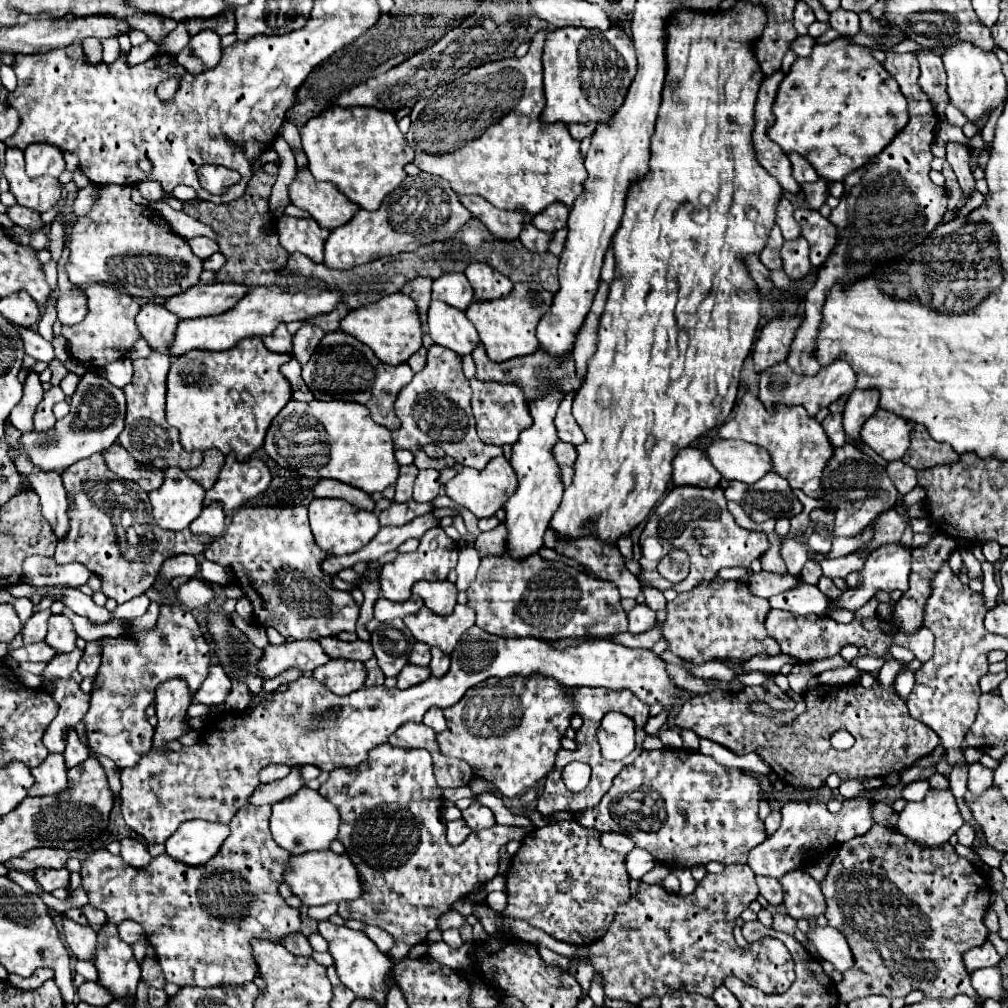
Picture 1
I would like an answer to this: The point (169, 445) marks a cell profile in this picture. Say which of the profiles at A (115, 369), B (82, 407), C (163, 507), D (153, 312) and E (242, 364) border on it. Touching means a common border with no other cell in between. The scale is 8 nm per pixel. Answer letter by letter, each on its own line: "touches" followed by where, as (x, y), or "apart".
A: touches (131, 376)
B: touches (125, 413)
C: touches (175, 466)
D: touches (161, 352)
E: touches (165, 414)

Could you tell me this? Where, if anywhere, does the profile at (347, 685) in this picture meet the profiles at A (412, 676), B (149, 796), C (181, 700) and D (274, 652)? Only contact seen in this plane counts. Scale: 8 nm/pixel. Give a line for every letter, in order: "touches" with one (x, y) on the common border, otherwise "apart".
A: apart
B: touches (327, 688)
C: apart
D: touches (321, 664)

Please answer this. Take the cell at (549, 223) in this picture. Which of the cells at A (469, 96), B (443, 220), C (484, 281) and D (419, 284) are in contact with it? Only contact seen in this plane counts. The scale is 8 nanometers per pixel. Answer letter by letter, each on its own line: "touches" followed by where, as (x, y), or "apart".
A: touches (551, 204)
B: apart
C: apart
D: apart

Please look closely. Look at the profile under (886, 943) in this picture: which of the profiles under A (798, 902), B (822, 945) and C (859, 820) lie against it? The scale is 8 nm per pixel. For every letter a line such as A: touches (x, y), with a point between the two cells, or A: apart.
A: touches (824, 897)
B: touches (846, 942)
C: touches (857, 836)

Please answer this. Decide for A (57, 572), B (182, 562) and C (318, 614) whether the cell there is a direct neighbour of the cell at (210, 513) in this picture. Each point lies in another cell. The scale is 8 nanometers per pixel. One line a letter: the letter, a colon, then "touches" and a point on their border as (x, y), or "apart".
A: apart
B: apart
C: touches (223, 532)

